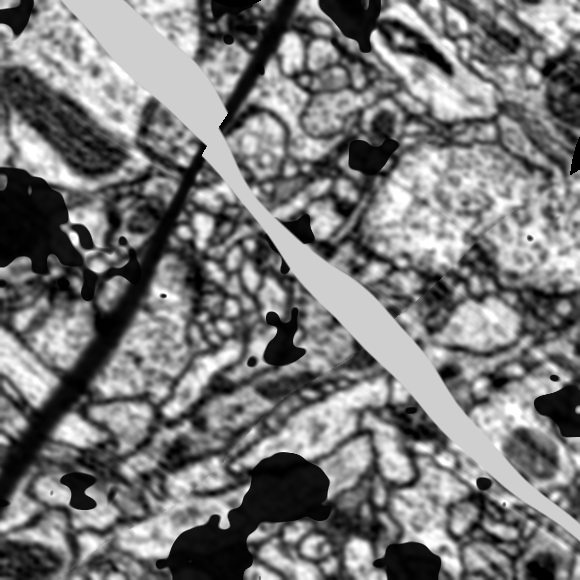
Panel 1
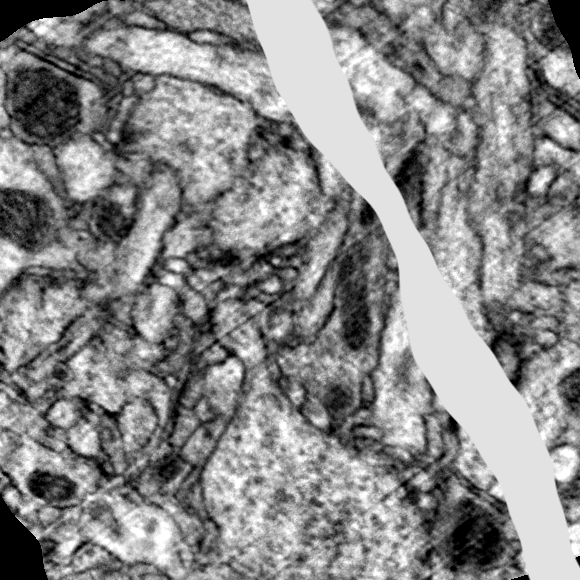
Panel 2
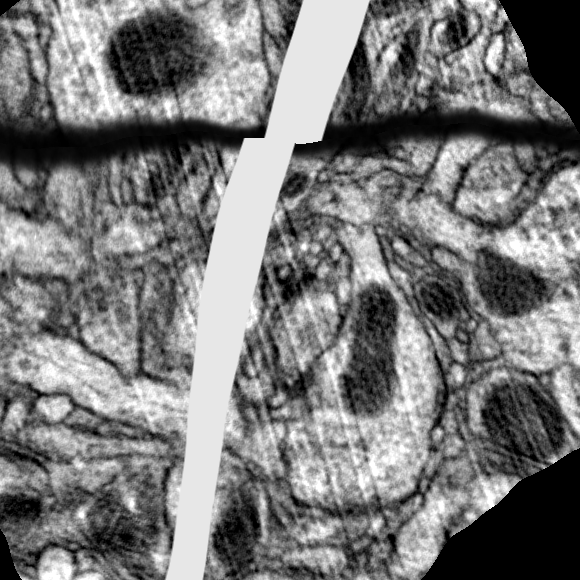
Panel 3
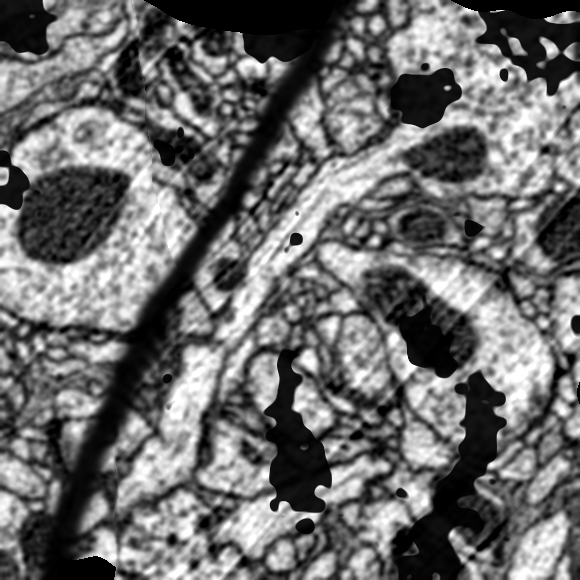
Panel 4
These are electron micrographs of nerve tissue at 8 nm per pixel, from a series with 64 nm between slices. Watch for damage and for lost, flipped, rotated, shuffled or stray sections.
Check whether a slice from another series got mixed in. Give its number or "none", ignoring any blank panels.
none

